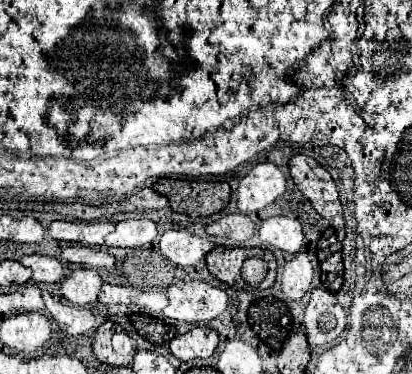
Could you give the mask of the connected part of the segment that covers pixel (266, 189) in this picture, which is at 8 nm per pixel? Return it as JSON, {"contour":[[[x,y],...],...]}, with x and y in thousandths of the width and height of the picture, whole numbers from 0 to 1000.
{"contour":[[[663,436],[619,441],[580,489],[580,564],[624,570],[692,516],[692,468]]]}

